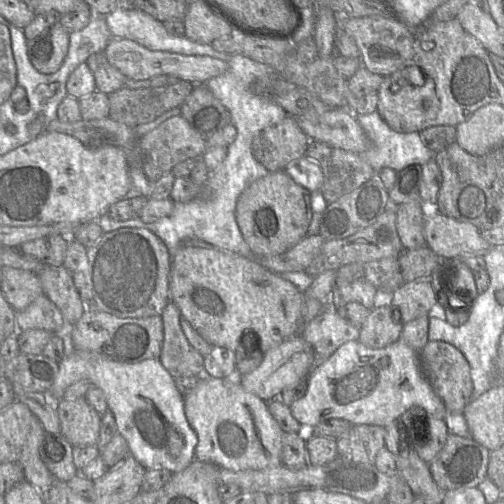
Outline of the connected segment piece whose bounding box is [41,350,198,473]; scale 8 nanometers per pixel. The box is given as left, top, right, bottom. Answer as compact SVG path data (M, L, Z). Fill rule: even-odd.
M75 350L72 355L64 357L59 362L59 373L52 387L48 392L41 393L47 393L53 401L61 400L65 390L82 379L103 391L108 409L111 410L116 420L118 433L128 443L129 455L132 455L146 469L167 469L173 473L180 472L194 460L198 437L187 421L184 411L184 396L177 389L174 377L164 368L159 358L127 363L108 359L97 352Z

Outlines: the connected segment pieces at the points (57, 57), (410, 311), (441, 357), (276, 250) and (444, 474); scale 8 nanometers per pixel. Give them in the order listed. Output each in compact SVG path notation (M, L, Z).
M58 21L35 38L27 40L28 58L38 72L53 74L64 63L69 42L69 33Z
M418 278L405 282L387 297L387 301L393 308L400 311L403 324L428 314L437 303L429 278Z
M429 340L419 351L419 363L433 390L443 401L447 413L463 413L466 405L472 400L473 392L470 366L464 354L448 342Z
M285 171L268 172L247 186L236 202L236 220L250 250L258 257L279 255L302 240L312 220L311 192L297 184Z
M448 434L446 443L428 463L440 489L477 487L487 477L490 451L471 437Z

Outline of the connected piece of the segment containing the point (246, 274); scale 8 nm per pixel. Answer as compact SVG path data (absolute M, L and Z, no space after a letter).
M180 245L171 259L170 281L169 281L170 300L174 302L180 310L181 316L185 318L192 327L212 346L220 346L236 351L240 345L256 344L262 353L266 353L271 348L279 345L286 339L297 335L300 331L300 319L302 311L302 303L304 301L303 293L291 283L283 279L279 274L266 269L259 261L246 258L235 252L209 245L207 247Z

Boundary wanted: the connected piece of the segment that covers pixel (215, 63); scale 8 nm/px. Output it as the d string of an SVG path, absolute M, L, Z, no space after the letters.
M112 37L107 44L104 54L109 63L116 67L123 75L134 80L149 79L158 75L173 75L194 85L203 84L207 80L223 74L228 69L226 61L207 55L184 55L169 51L149 50L139 43Z

